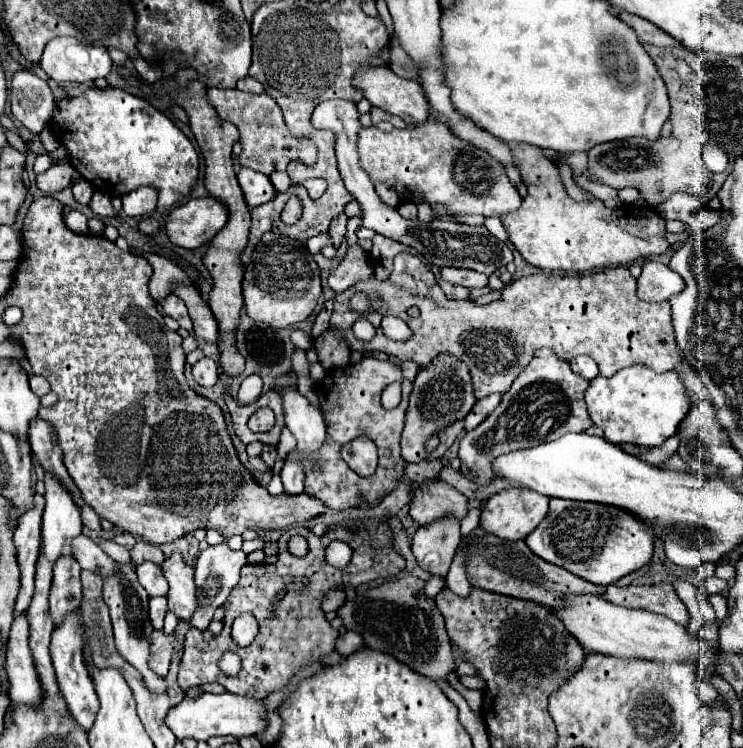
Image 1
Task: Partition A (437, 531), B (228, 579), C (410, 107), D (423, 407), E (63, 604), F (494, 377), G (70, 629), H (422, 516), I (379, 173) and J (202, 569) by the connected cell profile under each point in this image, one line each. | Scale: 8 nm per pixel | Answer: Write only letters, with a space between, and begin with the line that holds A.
A
B J
C
D
E
F
G
H
I

